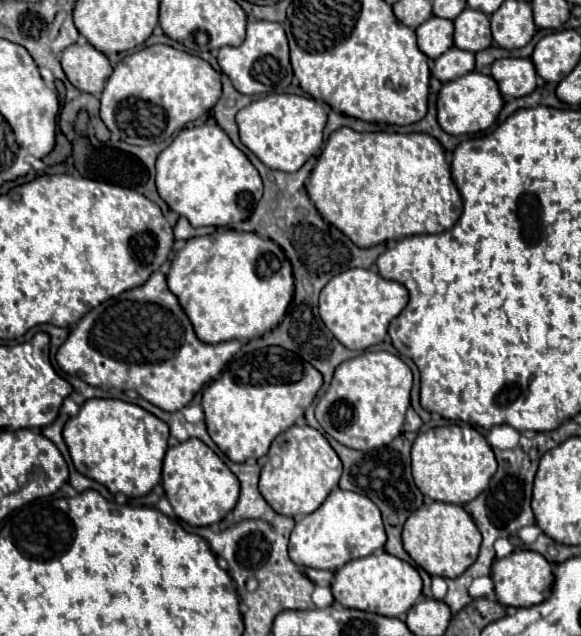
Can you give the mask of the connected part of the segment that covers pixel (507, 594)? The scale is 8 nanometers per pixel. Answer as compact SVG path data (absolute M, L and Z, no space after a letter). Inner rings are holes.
M521 549L509 557L497 559L493 563L491 579L495 583L495 595L499 603L511 605L511 607L531 607L531 605L543 603L551 595L555 575L553 575L553 565L541 553Z

